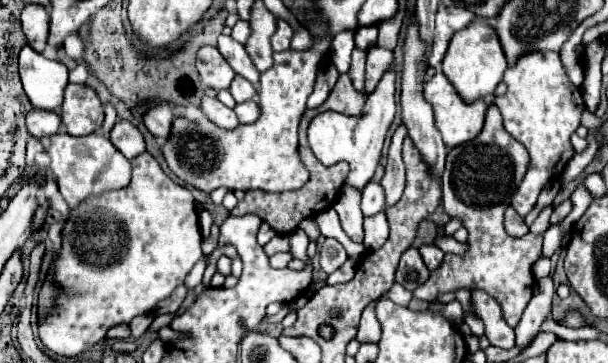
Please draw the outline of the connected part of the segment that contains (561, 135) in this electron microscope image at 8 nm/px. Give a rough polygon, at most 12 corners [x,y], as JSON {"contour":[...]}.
{"contour":[[558,52],[504,72],[494,98],[530,154],[510,202],[520,216],[574,156],[586,106]]}

